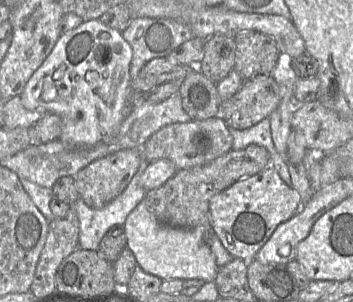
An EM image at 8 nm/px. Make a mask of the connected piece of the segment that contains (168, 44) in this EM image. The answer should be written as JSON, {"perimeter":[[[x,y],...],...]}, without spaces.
{"perimeter":[[[149,17],[132,18],[121,34],[133,51],[130,67],[131,86],[147,62],[167,57],[194,37],[191,29],[182,22]]]}

